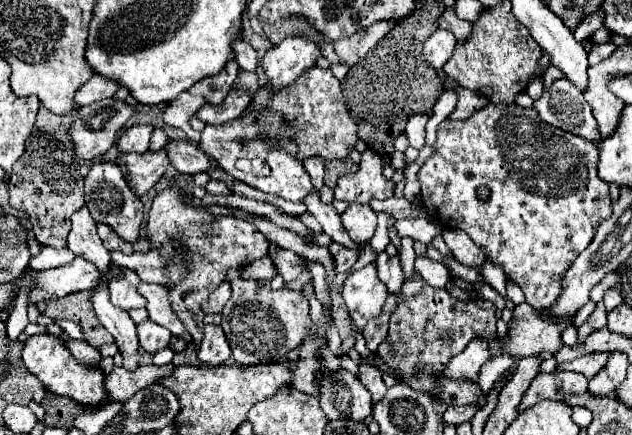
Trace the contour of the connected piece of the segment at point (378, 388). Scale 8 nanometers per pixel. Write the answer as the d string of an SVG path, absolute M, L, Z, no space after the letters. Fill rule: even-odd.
M361 363L359 365L359 371L361 371L359 373L359 379L365 385L365 389L369 389L371 397L373 397L373 403L381 401L383 395L385 395L385 391L387 391L387 387L385 387L385 383L381 379L381 375L383 375L381 369L377 369L377 367L369 365L369 363Z

